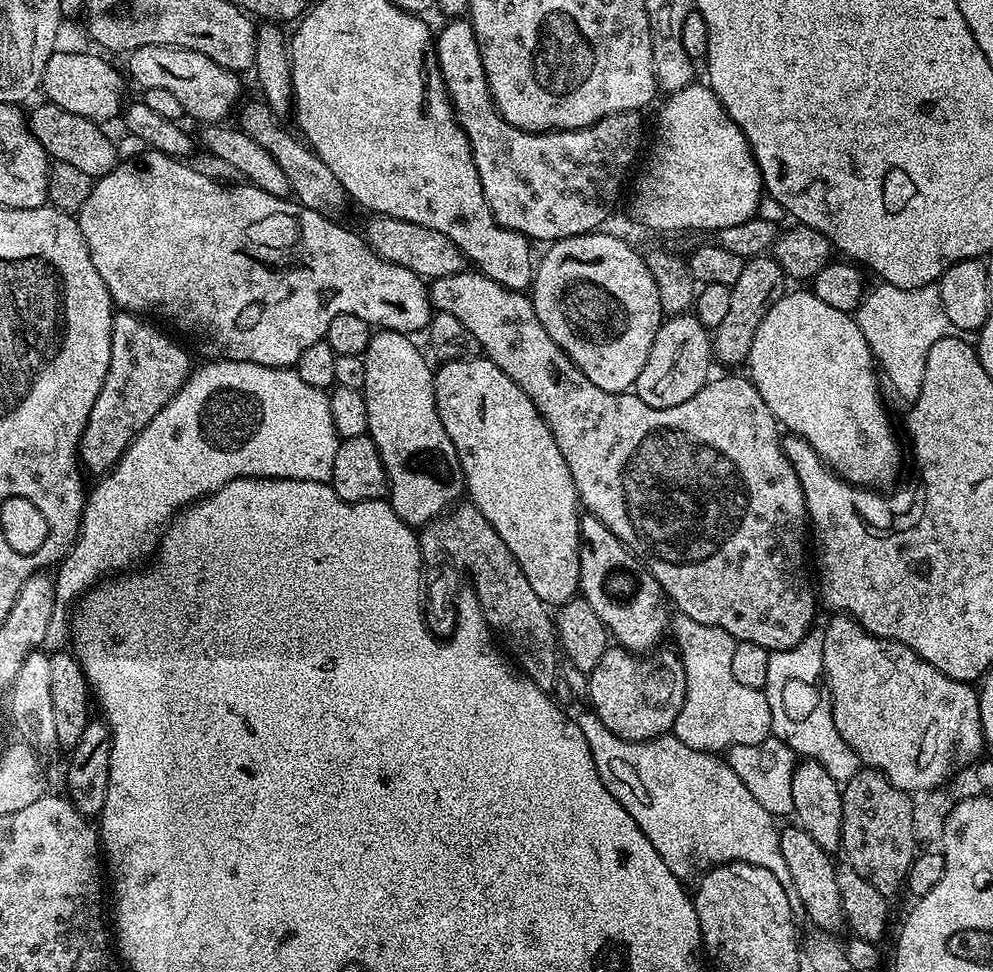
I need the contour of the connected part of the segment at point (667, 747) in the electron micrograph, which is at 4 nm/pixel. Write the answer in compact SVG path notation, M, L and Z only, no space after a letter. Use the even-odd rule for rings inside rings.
M591 710L577 715L575 722L586 737L586 746L590 746L594 766L606 790L622 802L630 818L638 822L642 834L650 838L650 846L662 854L662 862L670 866L679 880L688 882L692 875L695 877L699 864L715 866L737 860L762 866L762 870L770 870L782 882L793 916L805 915L786 858L782 858L777 817L769 814L766 806L760 805L754 794L746 790L742 778L730 770L723 755L694 750L694 746L686 746L675 734L643 742L623 740L606 730Z

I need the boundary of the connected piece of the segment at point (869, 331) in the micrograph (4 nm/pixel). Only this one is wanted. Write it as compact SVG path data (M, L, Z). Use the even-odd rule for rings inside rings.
M877 283L877 288L865 295L863 302L854 315L856 325L862 330L862 338L872 351L872 359L876 361L883 379L892 383L892 388L905 402L911 402L922 394L922 382L926 378L926 354L930 354L930 346L938 342L938 338L946 338L953 331L950 318L946 318L946 310L942 310L940 289L936 284L927 284L925 288L899 288L893 284Z

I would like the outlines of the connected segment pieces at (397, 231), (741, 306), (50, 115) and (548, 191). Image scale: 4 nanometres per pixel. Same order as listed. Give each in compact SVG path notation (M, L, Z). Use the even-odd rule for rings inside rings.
M372 214L367 218L368 225L362 228L362 235L368 247L377 252L381 260L406 266L406 270L414 270L414 274L423 276L428 282L446 278L446 274L465 271L466 261L462 250L458 250L458 246L454 246L446 234L438 234L438 230L430 230L430 226L418 226L418 222L406 222L389 216Z
M771 255L753 256L745 259L742 274L738 274L738 282L730 288L730 306L722 318L722 326L714 330L712 351L715 359L724 364L743 365L750 354L750 346L754 346L754 334L758 334L758 326L762 326L762 318L766 318L766 310L774 306L786 294L786 277L782 266Z
M41 102L27 117L28 129L38 138L53 161L69 163L83 173L99 178L114 170L118 163L118 144L103 132L101 125L78 114L64 112L57 104Z
M452 18L445 24L448 25L435 37L436 61L456 121L462 126L470 142L474 166L482 182L482 194L486 194L486 202L496 221L503 228L527 236L532 242L551 242L603 229L607 225L604 223L607 222L608 215L615 210L616 203L620 200L624 179L640 152L640 139L644 136L641 113L619 112L588 128L566 128L555 132L527 132L518 126L510 126L510 122L500 116L496 103L492 100L471 19Z

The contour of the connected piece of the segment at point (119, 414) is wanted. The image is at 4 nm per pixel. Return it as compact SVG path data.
M117 311L112 318L112 333L110 334L110 366L106 370L106 378L102 382L102 388L98 390L98 396L94 398L94 404L90 410L90 416L84 426L84 432L80 435L80 447L78 459L85 469L88 468L95 474L110 472L113 465L120 460L120 455L132 445L132 440L141 430L149 424L174 398L188 377L194 371L192 356L176 340L171 340L163 327L157 326L151 319L145 318L135 312Z

